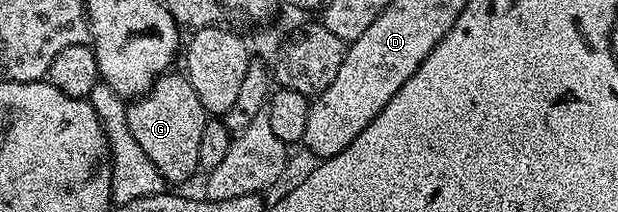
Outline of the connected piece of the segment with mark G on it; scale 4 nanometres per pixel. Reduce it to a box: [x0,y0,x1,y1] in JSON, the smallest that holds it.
[124,72,209,183]

